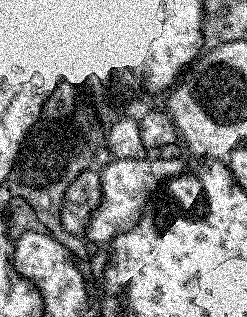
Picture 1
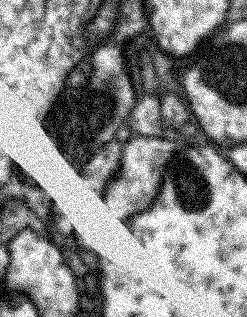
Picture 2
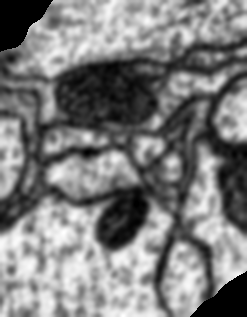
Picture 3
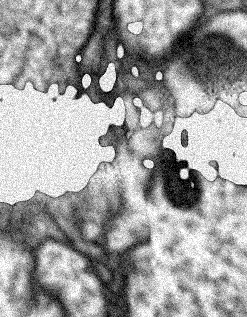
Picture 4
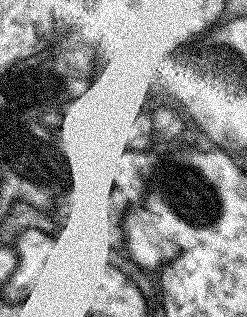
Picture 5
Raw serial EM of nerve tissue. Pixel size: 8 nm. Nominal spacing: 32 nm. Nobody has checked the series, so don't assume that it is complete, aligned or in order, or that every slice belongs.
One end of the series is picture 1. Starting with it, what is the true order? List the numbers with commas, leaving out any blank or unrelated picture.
1, 4, 2, 3, 5

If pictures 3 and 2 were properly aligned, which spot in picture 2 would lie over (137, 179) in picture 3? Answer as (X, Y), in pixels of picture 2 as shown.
(161, 146)

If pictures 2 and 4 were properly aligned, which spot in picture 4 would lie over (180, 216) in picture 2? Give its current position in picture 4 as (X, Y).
(169, 209)

